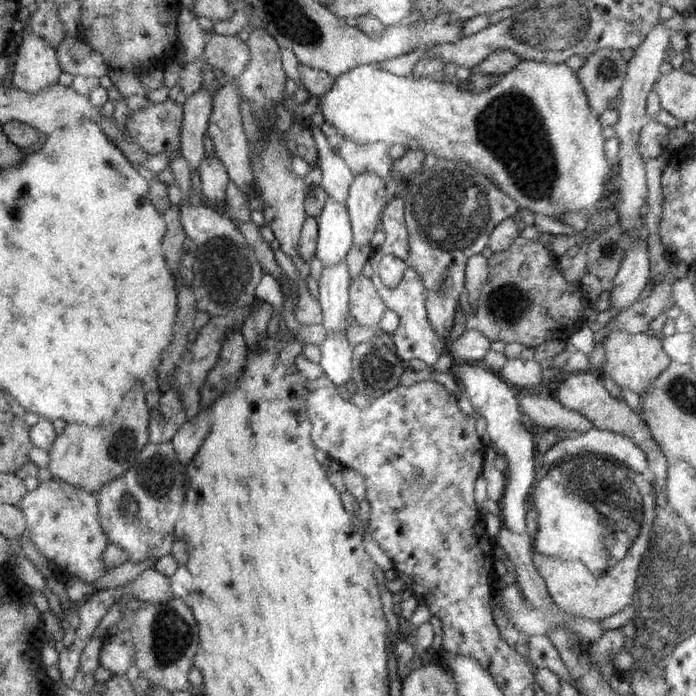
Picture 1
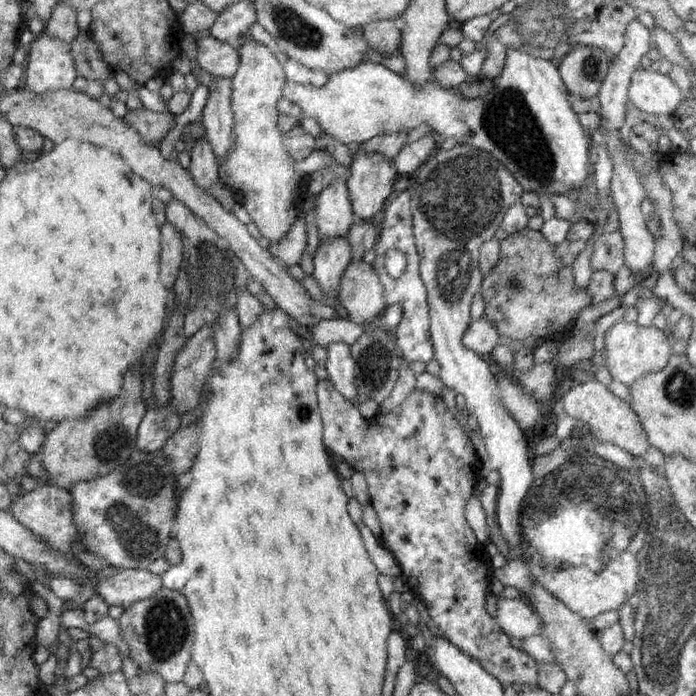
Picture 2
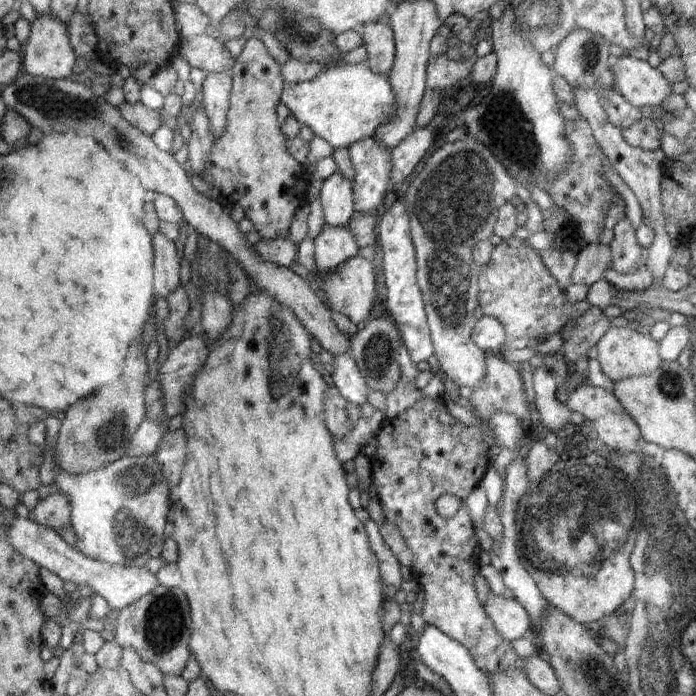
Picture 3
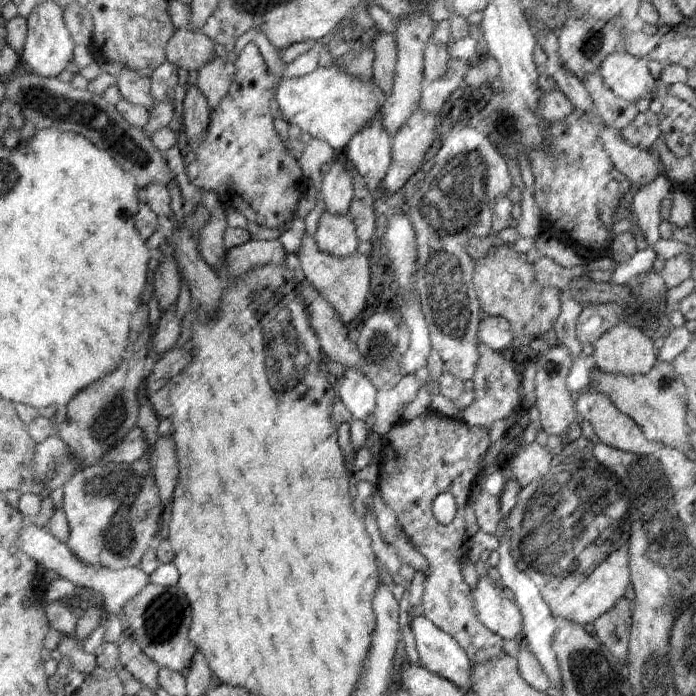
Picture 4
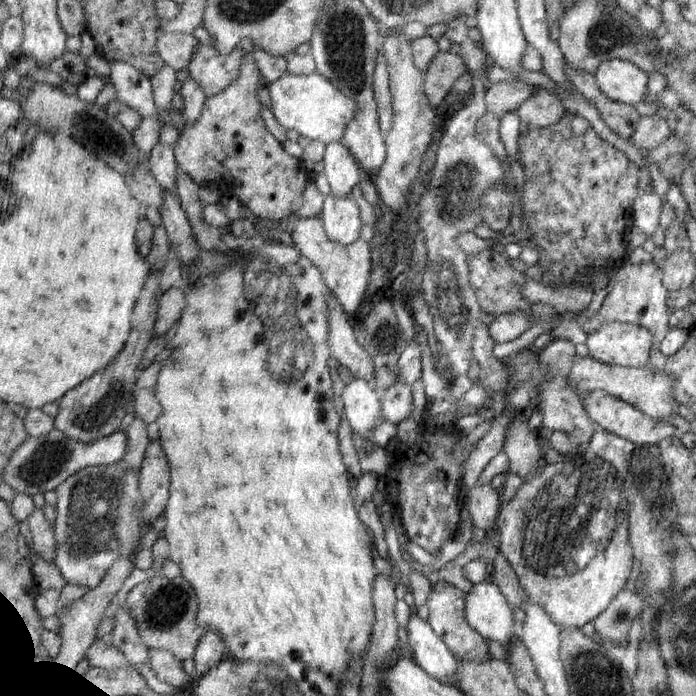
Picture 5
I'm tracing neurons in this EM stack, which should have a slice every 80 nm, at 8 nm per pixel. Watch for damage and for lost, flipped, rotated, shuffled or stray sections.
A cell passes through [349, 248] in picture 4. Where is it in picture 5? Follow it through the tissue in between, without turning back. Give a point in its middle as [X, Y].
[341, 217]

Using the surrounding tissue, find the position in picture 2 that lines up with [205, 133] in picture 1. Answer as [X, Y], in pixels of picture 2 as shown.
[202, 138]

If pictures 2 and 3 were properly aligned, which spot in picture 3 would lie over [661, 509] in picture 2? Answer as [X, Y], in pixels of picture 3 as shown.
[659, 510]

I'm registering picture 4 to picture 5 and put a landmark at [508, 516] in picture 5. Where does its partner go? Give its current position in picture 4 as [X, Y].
[508, 515]

